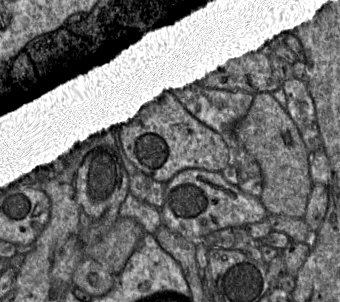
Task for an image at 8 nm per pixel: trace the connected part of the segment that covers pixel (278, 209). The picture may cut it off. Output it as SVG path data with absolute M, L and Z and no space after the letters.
M271 92L256 93L248 113L236 124L235 134L260 167L263 187L259 198L268 213L303 218L314 184L310 177L310 152L285 107Z

